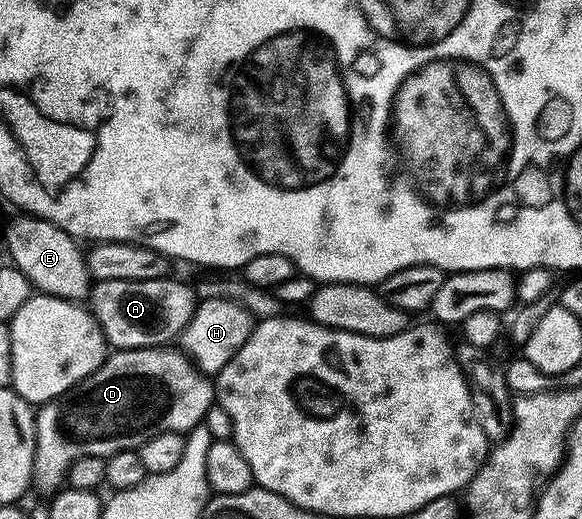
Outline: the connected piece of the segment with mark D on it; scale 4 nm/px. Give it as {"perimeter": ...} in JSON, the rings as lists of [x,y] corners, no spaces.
{"perimeter":[[[157,347],[155,349],[121,349],[105,356],[104,362],[84,381],[80,382],[76,388],[71,389],[62,397],[57,397],[55,401],[47,402],[39,406],[36,413],[36,467],[35,472],[44,477],[56,477],[67,474],[68,468],[80,457],[102,457],[107,459],[112,453],[126,451],[127,449],[139,450],[146,439],[150,439],[159,433],[174,431],[175,433],[187,434],[189,429],[195,429],[203,422],[208,413],[208,408],[214,403],[214,385],[205,374],[201,373],[192,363],[172,347]]]}

